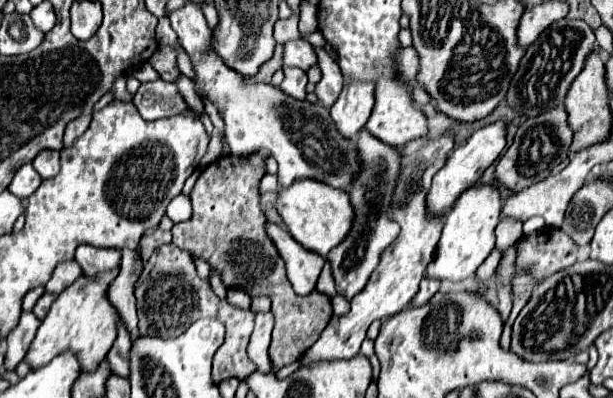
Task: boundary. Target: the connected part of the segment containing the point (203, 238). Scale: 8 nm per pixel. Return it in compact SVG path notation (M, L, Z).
M254 151L246 157L220 157L210 163L198 177L190 199L194 215L186 223L176 223L172 227L172 243L180 249L200 255L208 261L210 267L222 273L226 287L246 289L250 297L268 295L272 299L274 313L274 331L270 343L270 357L274 363L272 373L280 367L290 365L302 357L324 331L326 323L332 317L330 299L318 291L312 291L306 297L300 297L292 291L286 279L286 267L274 243L266 237L266 215L260 209L260 179L266 175L264 161L270 157L270 151Z

